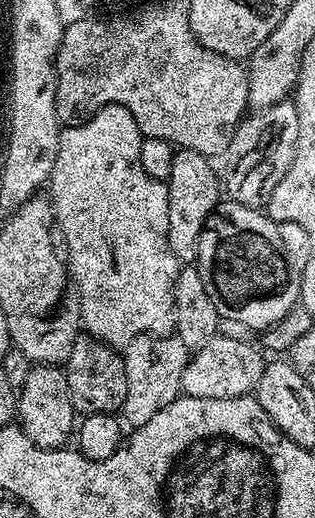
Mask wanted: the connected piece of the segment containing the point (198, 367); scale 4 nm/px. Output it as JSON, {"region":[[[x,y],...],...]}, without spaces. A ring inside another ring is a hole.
{"region":[[[223,337],[209,339],[188,357],[183,373],[183,394],[186,397],[205,400],[245,398],[254,395],[259,387],[259,381],[267,367],[264,351],[258,345],[250,346],[239,338]]]}

